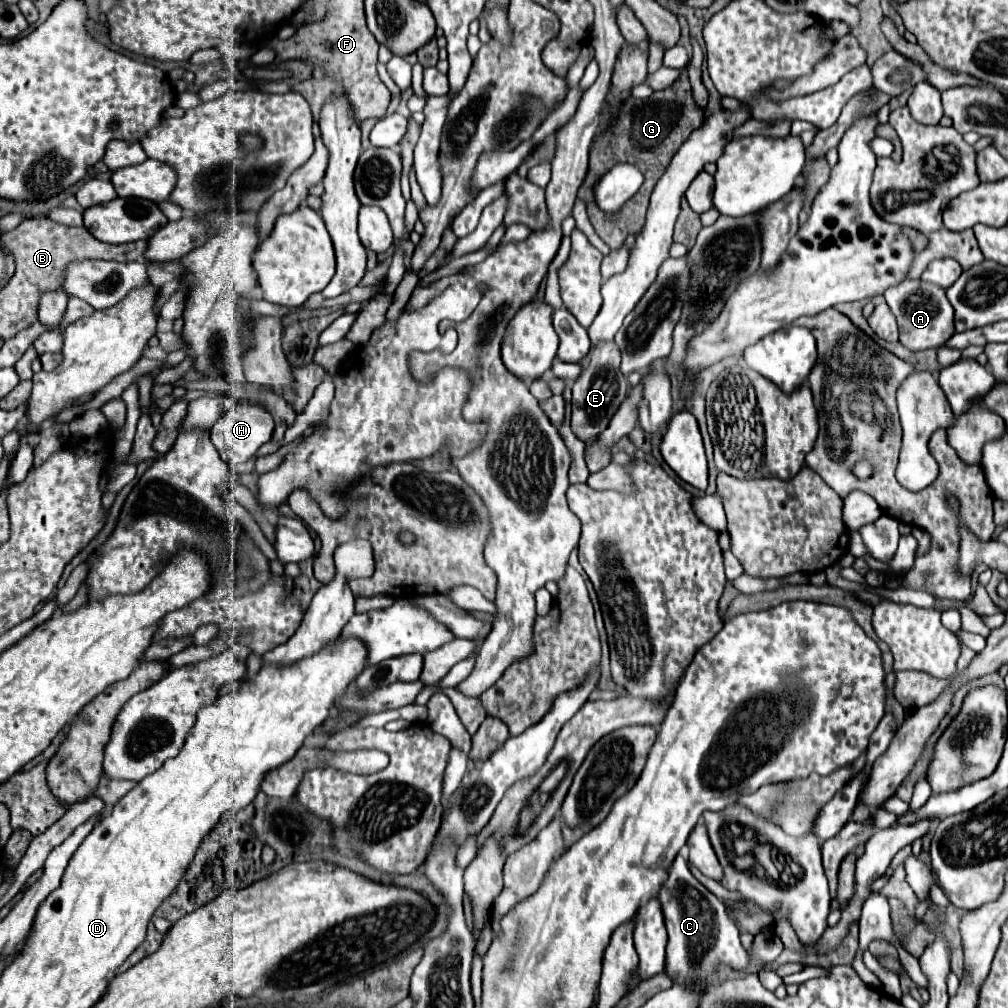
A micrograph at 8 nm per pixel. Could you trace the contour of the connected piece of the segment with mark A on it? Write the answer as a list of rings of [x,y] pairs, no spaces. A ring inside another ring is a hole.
[[[905,278],[901,284],[889,288],[883,296],[885,296],[891,312],[897,318],[899,342],[903,346],[907,346],[909,350],[935,348],[937,344],[943,344],[945,340],[949,340],[949,336],[955,334],[955,328],[953,328],[953,306],[949,304],[943,288],[939,288],[939,286],[931,284],[931,282]]]

